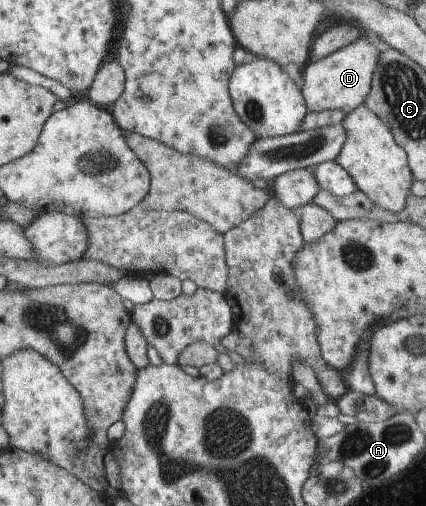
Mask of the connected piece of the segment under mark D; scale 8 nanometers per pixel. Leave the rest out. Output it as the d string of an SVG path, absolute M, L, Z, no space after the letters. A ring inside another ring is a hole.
M363 33L349 45L340 47L317 61L309 62L301 71L301 91L308 111L341 110L346 114L361 105L369 93L373 70L380 56L377 49L379 41L377 35Z

